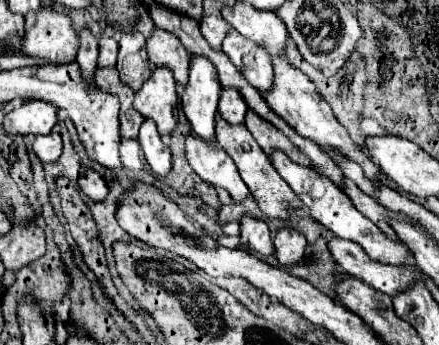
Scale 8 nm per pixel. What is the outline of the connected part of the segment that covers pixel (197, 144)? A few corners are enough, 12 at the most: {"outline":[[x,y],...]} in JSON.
{"outline":[[189,134],[185,154],[191,168],[235,202],[249,188],[231,156],[215,142]]}

